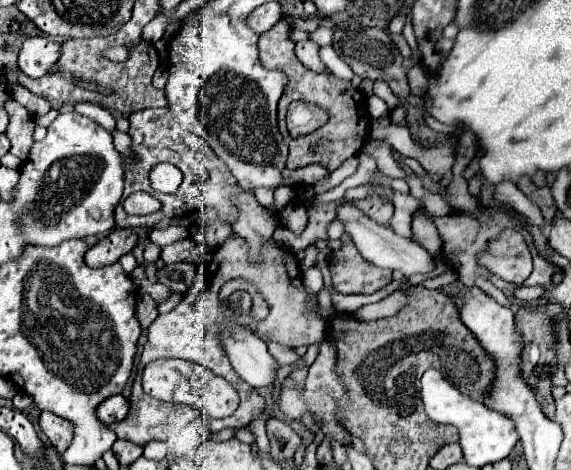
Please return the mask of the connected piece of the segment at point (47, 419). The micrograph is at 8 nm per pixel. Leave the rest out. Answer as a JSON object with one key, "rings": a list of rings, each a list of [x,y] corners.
{"rings":[[[41,412],[39,426],[59,454],[63,454],[69,448],[73,440],[73,424],[69,420],[55,416],[53,412]]]}

